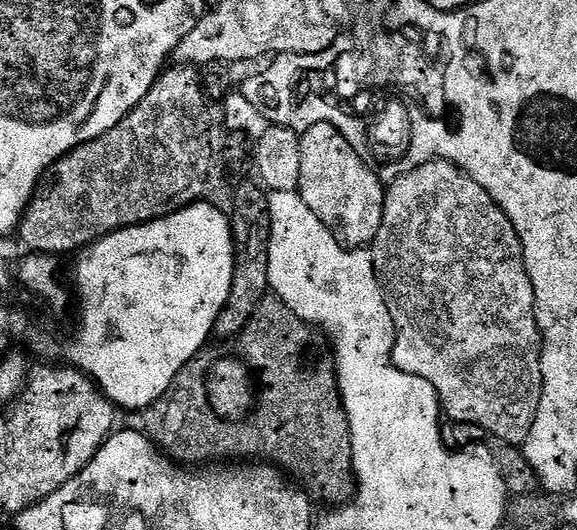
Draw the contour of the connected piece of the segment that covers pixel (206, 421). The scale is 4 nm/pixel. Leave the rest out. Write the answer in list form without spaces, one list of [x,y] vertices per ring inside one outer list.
[[[273,294],[268,295],[267,299],[261,302],[259,309],[257,309],[254,316],[245,324],[242,330],[244,330],[243,337],[236,342],[233,356],[235,359],[235,366],[237,366],[237,368],[243,368],[241,372],[245,374],[247,380],[253,380],[253,382],[247,382],[247,384],[249,384],[251,402],[249,402],[245,414],[239,416],[239,418],[231,418],[231,416],[227,416],[227,414],[221,414],[221,412],[217,410],[217,406],[213,404],[213,396],[211,396],[211,376],[213,376],[213,374],[209,374],[209,366],[211,366],[211,362],[213,362],[213,357],[216,356],[216,353],[211,350],[204,350],[182,368],[179,372],[179,376],[171,384],[171,389],[168,390],[154,406],[146,409],[146,411],[142,413],[143,425],[141,425],[141,431],[143,435],[154,440],[156,445],[158,445],[166,455],[170,456],[172,460],[182,462],[187,466],[203,466],[206,465],[203,464],[206,460],[219,460],[215,462],[270,462],[272,465],[282,469],[284,473],[294,477],[316,501],[324,500],[325,503],[331,504],[327,506],[342,506],[351,503],[351,501],[355,499],[355,493],[357,491],[357,479],[354,473],[355,458],[354,446],[352,444],[352,432],[350,420],[347,417],[347,411],[343,405],[343,397],[339,394],[337,365],[332,349],[329,347],[324,333],[318,331],[314,324],[307,324],[301,318],[297,318],[297,314],[293,314],[293,310],[289,310]]]

